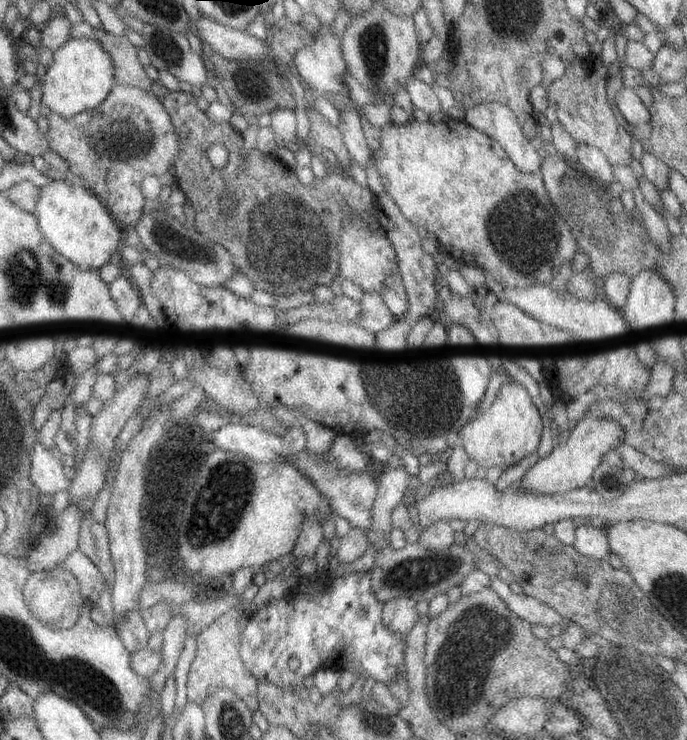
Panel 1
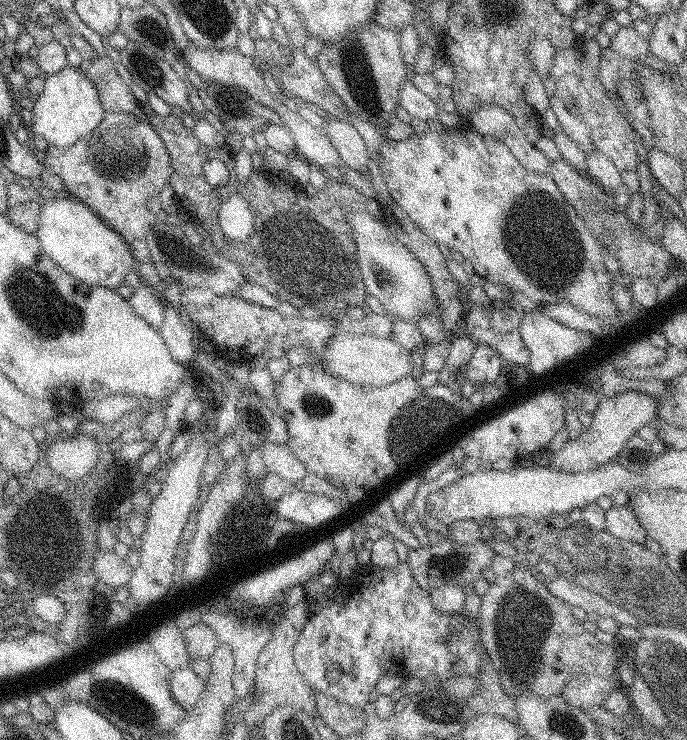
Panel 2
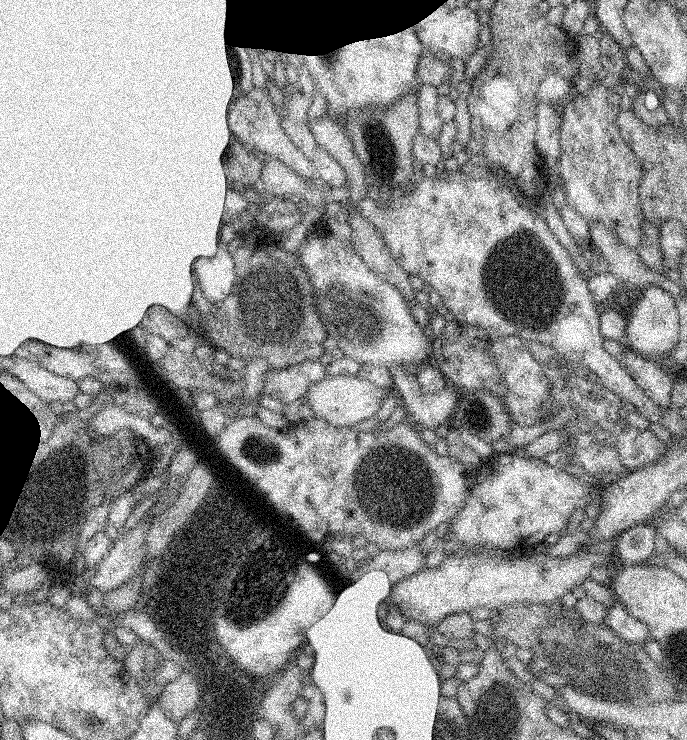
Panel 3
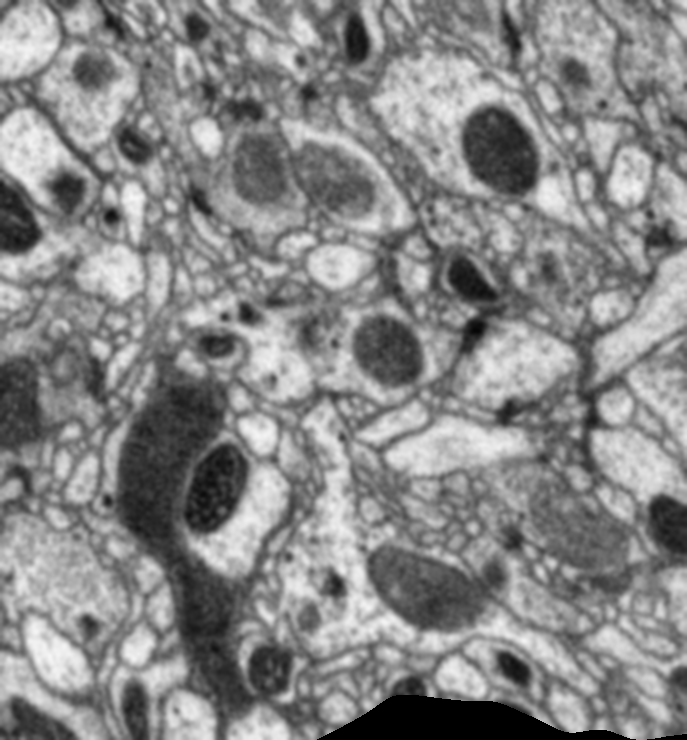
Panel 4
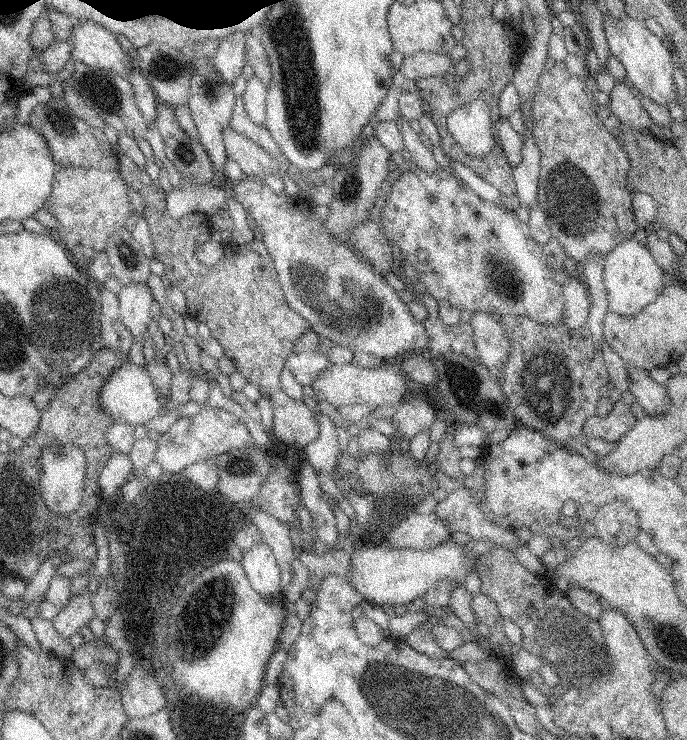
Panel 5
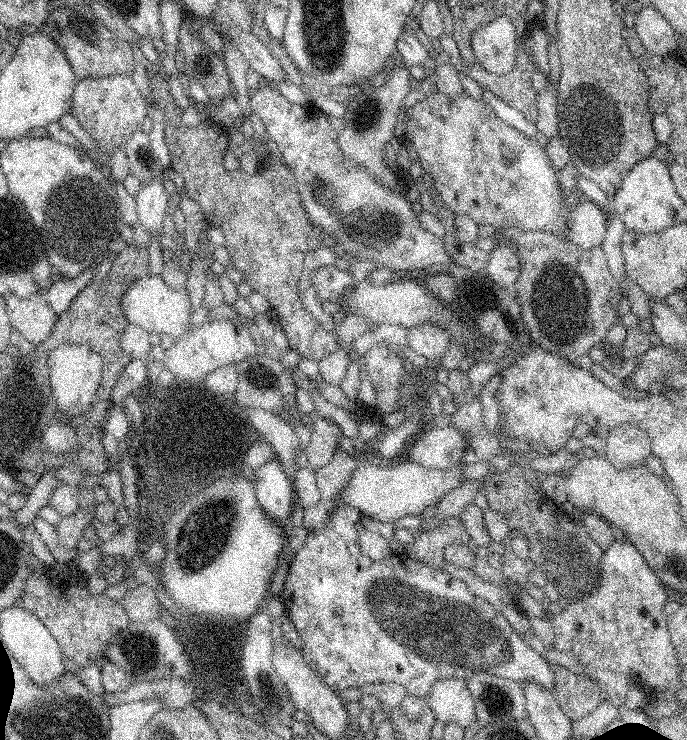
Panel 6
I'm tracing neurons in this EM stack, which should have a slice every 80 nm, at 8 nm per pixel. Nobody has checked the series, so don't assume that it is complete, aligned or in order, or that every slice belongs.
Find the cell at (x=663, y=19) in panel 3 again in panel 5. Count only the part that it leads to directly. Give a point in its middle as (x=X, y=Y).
(x=648, y=66)

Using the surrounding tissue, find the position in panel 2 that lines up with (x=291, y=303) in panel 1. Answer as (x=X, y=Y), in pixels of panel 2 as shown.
(x=322, y=317)

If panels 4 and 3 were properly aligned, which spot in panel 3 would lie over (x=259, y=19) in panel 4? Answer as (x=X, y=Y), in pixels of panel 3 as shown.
(x=271, y=140)

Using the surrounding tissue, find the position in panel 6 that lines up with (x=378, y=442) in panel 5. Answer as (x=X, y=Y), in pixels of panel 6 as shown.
(x=392, y=358)

